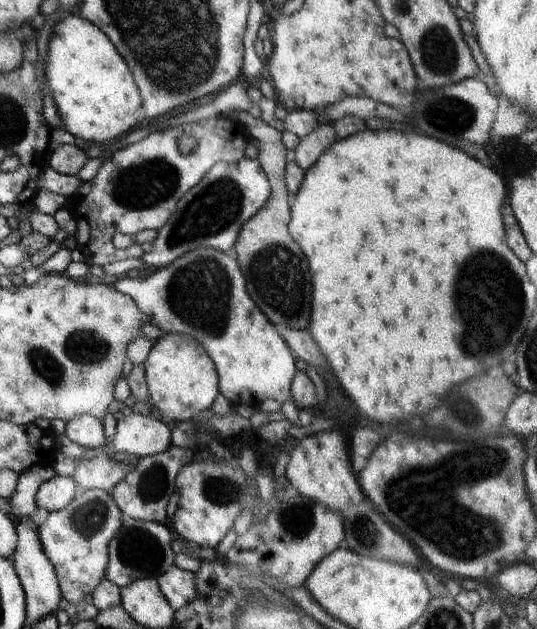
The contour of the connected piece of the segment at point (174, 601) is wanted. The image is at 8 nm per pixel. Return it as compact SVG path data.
M173 565L157 579L159 588L171 608L177 612L196 595L197 584L193 575Z

